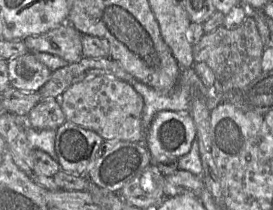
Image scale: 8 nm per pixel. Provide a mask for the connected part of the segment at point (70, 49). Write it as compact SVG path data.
M64 23L46 33L29 36L22 41L30 52L49 53L71 64L83 57L81 35L71 24Z

